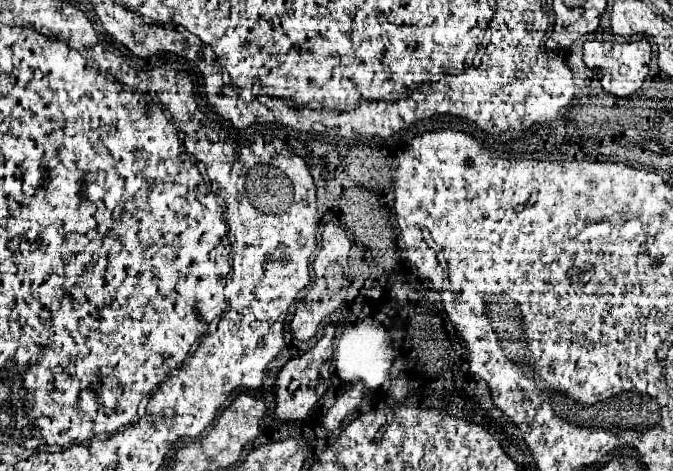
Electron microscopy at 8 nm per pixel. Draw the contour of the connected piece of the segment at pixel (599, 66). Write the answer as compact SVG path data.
M646 39L634 41L634 43L612 43L612 41L586 41L584 43L584 53L586 53L586 67L592 69L596 73L596 77L600 77L600 85L604 91L608 93L616 93L620 95L632 95L634 89L638 89L646 75L648 75L648 65L650 65L650 43Z

